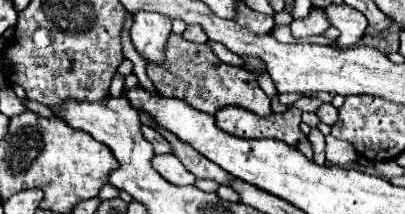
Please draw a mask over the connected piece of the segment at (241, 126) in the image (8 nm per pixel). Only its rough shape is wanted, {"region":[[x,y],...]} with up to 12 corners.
{"region":[[244,108],[216,112],[216,126],[248,140],[290,146],[306,138],[300,110],[260,118]]}

